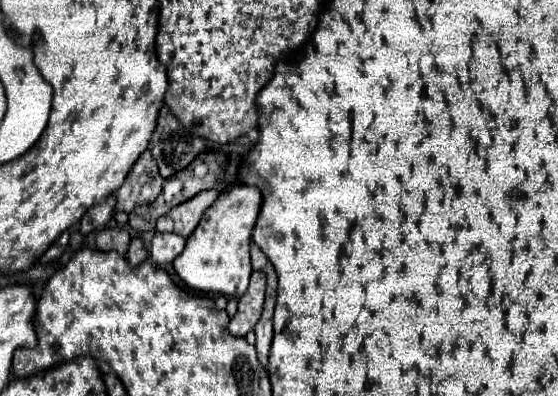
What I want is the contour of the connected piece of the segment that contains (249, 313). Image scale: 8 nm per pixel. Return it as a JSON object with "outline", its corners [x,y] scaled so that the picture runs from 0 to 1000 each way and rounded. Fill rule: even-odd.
{"outline":[[[453,684],[446,730],[428,755],[428,780],[425,780],[421,801],[410,811],[407,836],[425,851],[435,851],[446,836],[453,836],[453,826],[461,821],[461,811],[468,801],[471,760],[475,760],[475,689]]]}

